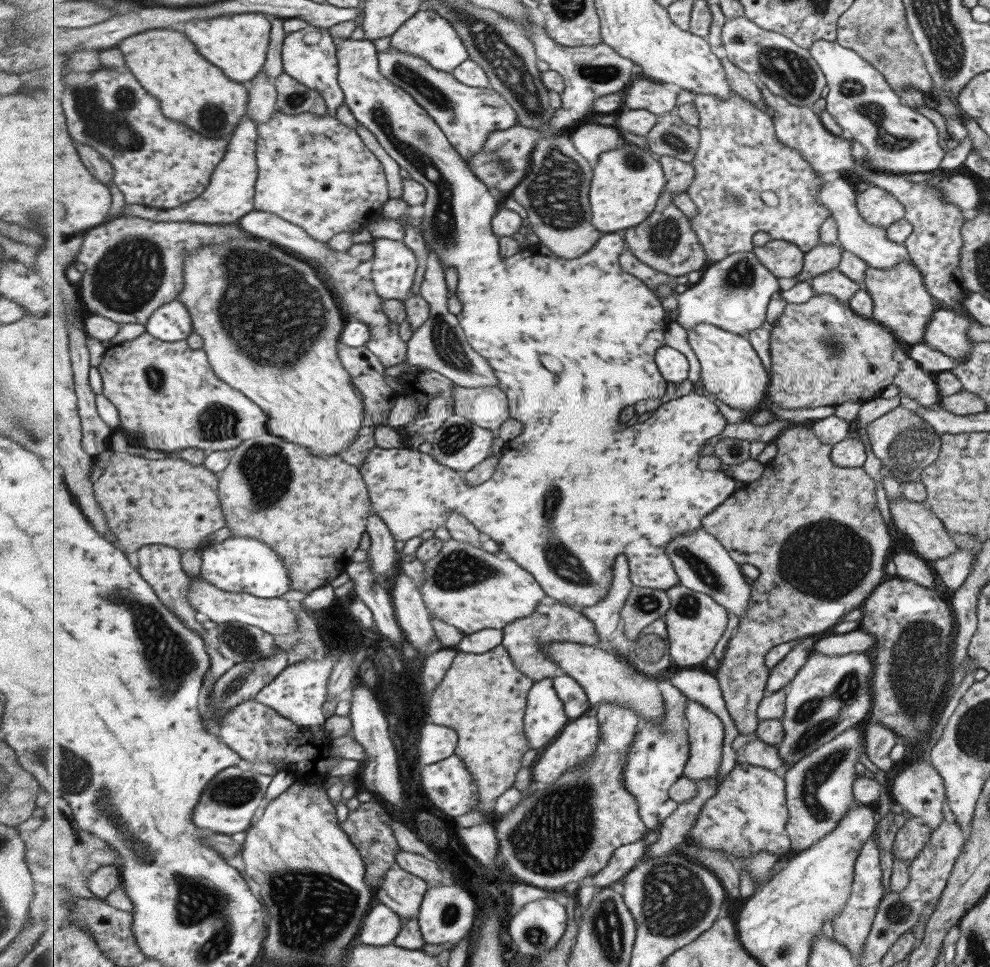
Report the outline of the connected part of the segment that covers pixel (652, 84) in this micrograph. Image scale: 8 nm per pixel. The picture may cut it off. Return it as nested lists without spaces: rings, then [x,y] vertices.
[[[643,76],[625,90],[625,110],[647,109],[657,116],[670,114],[677,109],[677,92],[669,90],[665,83],[659,83]]]

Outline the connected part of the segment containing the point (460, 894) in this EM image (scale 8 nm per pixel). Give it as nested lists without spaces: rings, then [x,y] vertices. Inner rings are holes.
[[[446,883],[430,885],[417,919],[427,943],[443,946],[451,943],[453,950],[461,939],[475,929],[475,916],[477,916],[475,898],[461,884]]]

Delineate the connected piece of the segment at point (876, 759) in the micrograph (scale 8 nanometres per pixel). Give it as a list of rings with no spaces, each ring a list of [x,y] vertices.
[[[874,721],[865,722],[862,732],[864,732],[864,752],[869,761],[884,773],[896,767],[889,759],[889,753],[897,742],[897,736]]]

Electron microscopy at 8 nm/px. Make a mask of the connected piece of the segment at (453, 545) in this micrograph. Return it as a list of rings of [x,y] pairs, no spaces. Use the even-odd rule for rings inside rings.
[[[450,538],[443,544],[443,550],[435,558],[425,562],[426,582],[422,590],[426,605],[433,618],[445,622],[470,635],[487,628],[505,628],[507,624],[533,615],[539,602],[545,598],[546,590],[527,569],[521,568],[515,560],[498,554],[485,552],[482,548]]]

